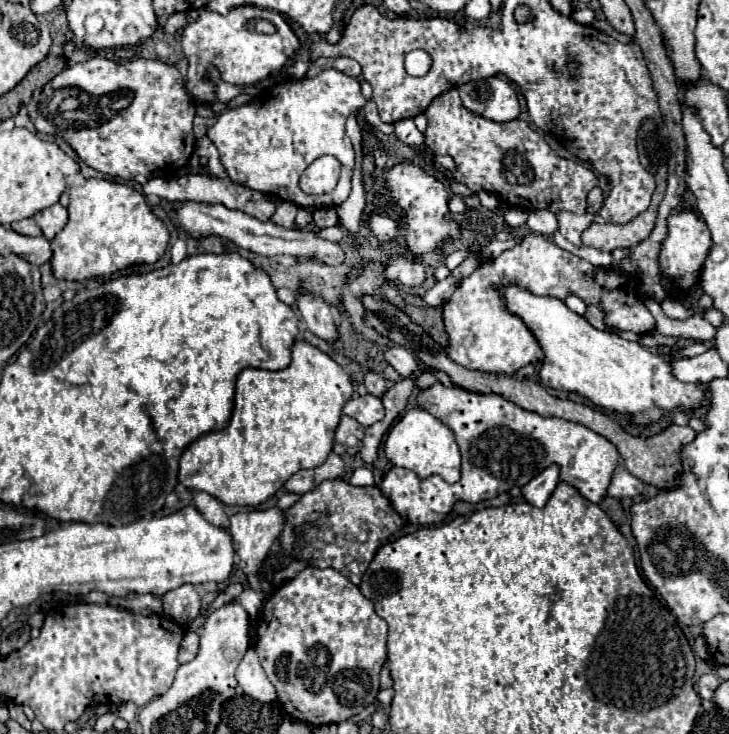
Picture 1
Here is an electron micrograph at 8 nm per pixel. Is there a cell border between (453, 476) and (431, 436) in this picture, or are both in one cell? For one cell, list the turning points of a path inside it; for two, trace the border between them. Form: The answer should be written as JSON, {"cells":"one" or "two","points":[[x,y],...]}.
{"cells":"one","points":[[437,468],[438,459]]}

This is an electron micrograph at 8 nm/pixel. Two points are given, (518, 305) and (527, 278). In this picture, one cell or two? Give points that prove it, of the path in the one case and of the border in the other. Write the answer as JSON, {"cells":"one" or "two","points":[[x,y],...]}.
{"cells":"two","points":[[496,285],[516,283],[518,284],[518,286],[521,286],[526,290],[535,292],[537,295],[551,296]]}

